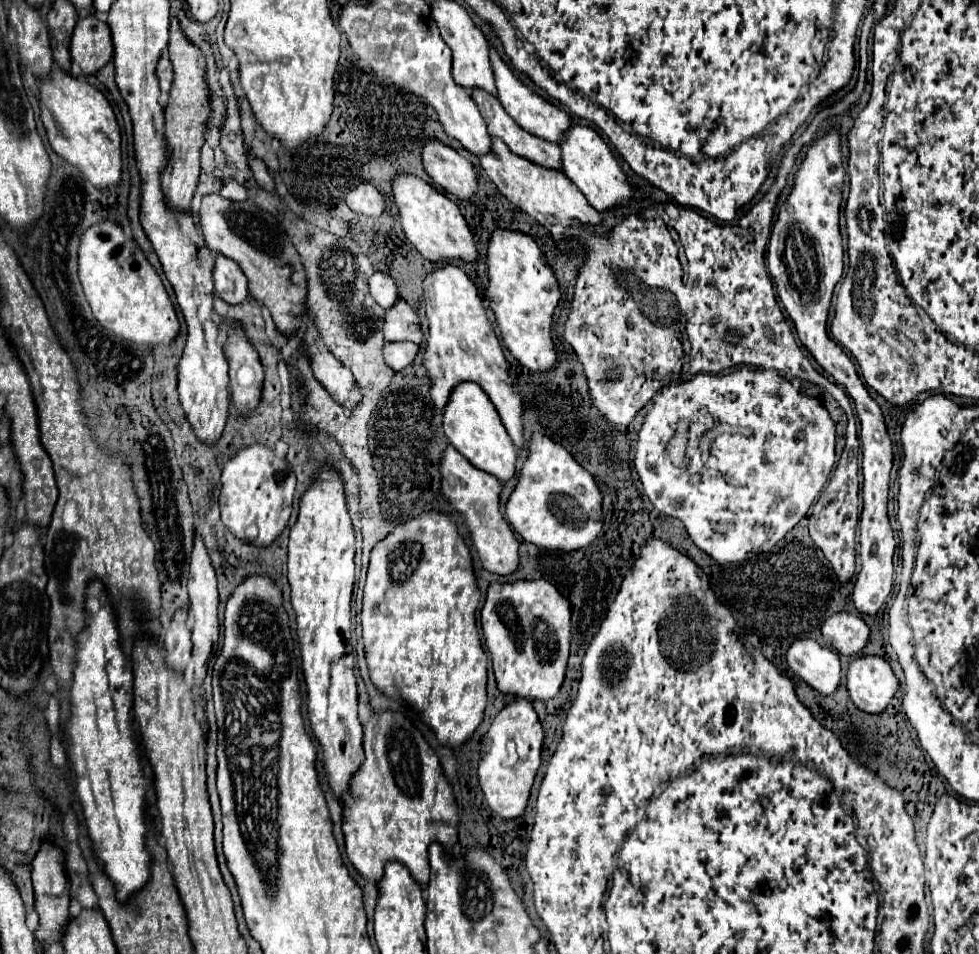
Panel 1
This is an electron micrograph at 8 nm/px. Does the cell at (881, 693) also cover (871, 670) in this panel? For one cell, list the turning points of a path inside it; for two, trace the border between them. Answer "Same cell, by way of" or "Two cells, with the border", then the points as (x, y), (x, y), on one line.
Same cell, by way of (868, 682)

